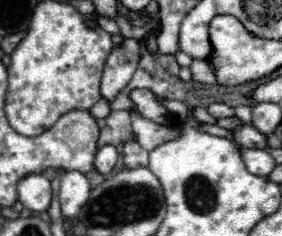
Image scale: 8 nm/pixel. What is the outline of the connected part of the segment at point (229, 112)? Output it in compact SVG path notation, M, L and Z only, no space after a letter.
M219 102L209 104L209 106L207 106L207 112L209 112L213 118L231 118L231 116L235 116L235 110L233 110L231 106L219 104Z

